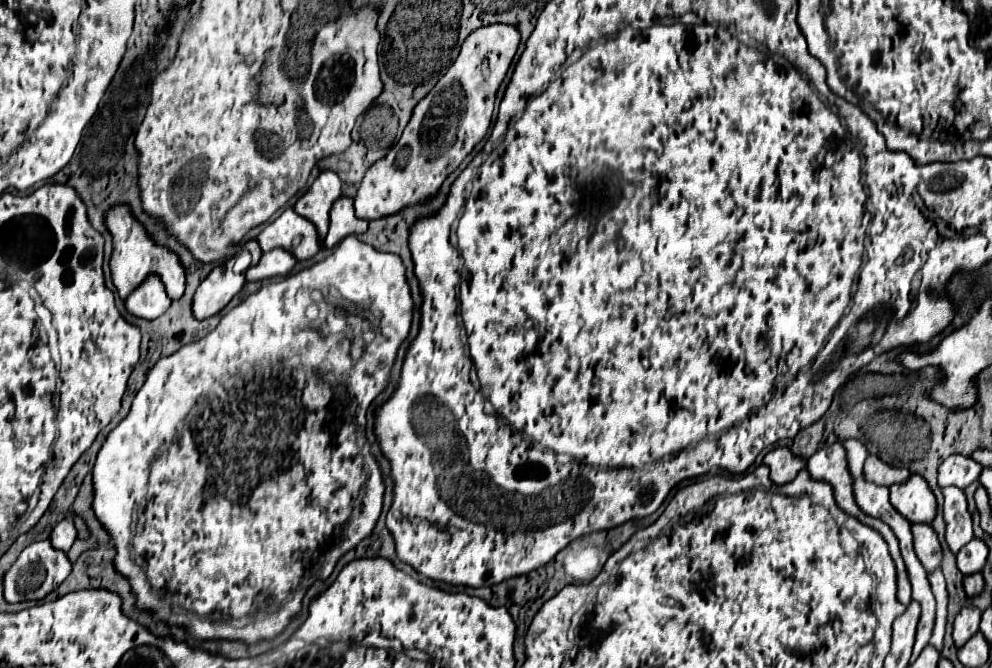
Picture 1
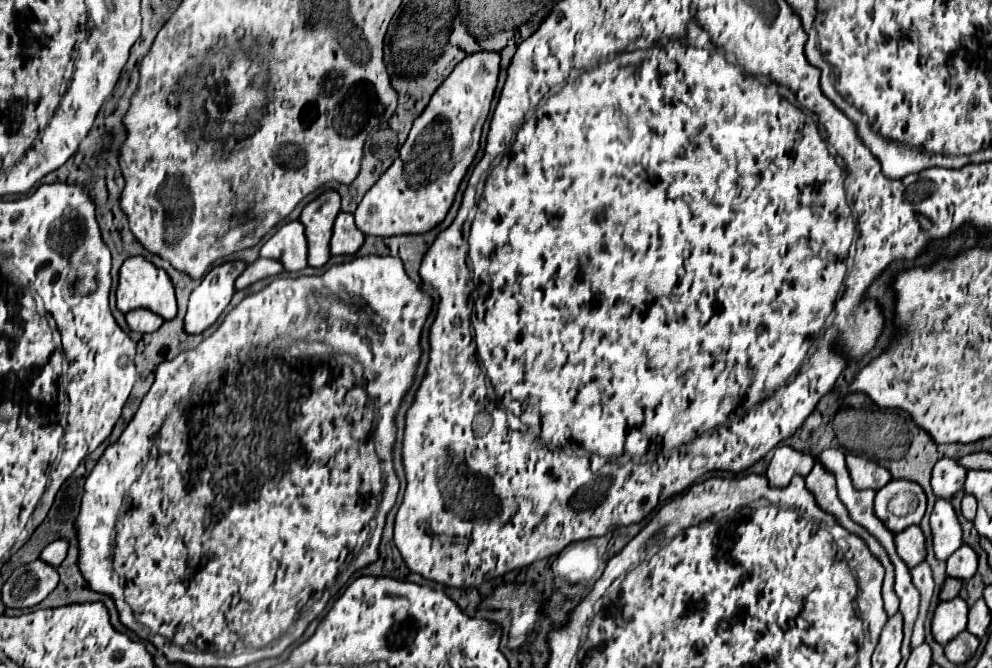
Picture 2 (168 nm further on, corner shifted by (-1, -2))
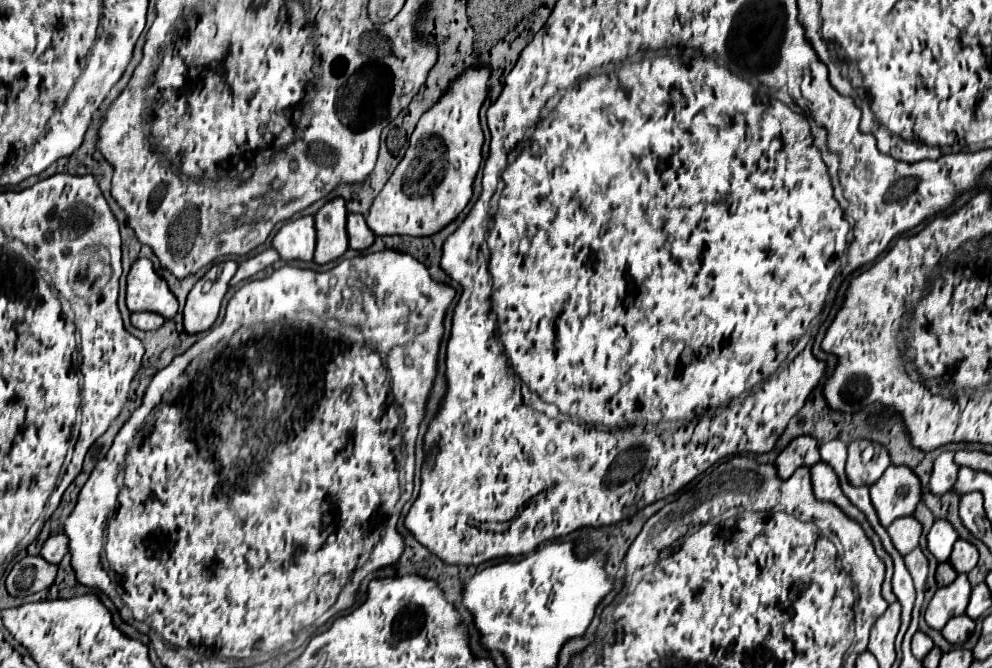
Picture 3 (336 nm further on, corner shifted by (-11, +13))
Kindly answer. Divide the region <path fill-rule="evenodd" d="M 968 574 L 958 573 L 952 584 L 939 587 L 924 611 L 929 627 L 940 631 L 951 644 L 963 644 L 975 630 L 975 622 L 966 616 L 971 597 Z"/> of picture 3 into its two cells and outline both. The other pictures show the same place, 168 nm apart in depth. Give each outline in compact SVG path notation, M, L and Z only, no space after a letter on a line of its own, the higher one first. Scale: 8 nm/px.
M958 573L949 586L939 587L924 611L928 626L940 631L953 617L966 614L971 590L968 574L964 573Z
M966 614L953 617L943 629L940 630L945 640L951 644L963 644L969 638L969 634L975 630L975 622Z

